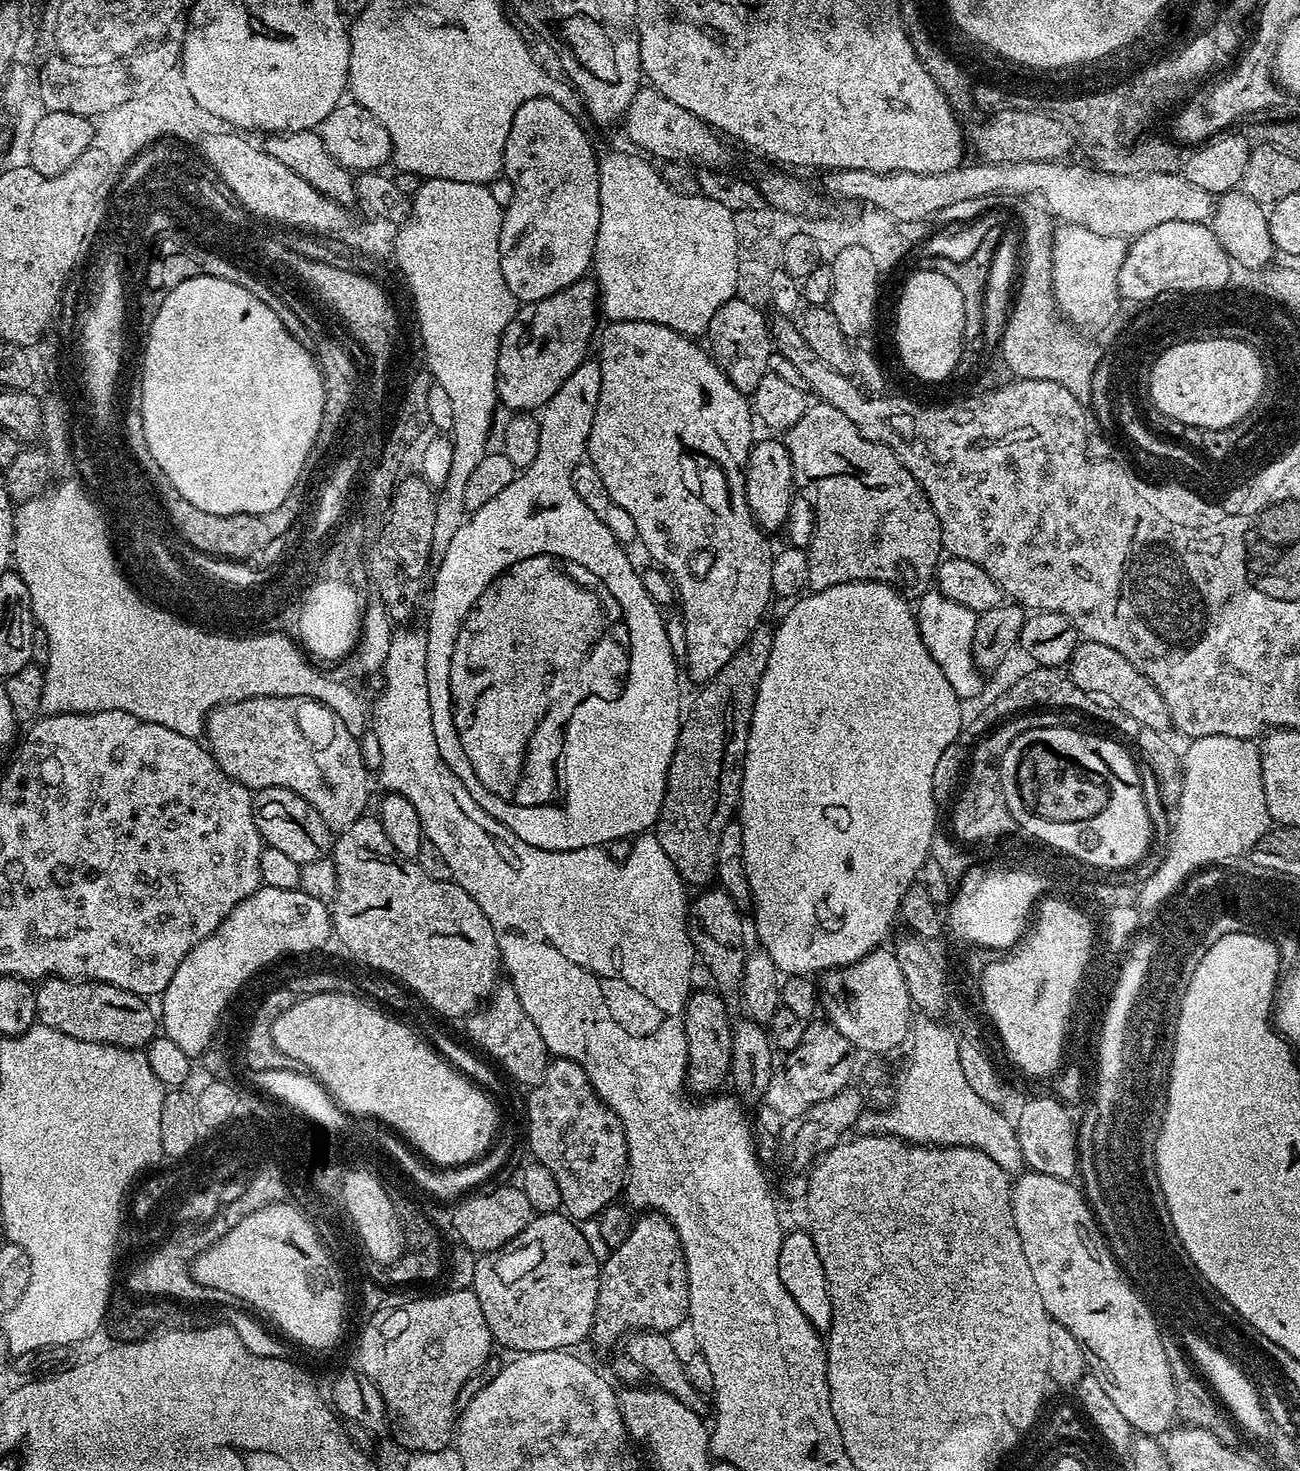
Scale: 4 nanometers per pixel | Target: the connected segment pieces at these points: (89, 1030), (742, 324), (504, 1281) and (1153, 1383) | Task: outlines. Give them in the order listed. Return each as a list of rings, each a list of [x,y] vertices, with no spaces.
[[[60,976],[47,977],[35,985],[36,1019],[39,1023],[50,1026],[62,1034],[70,1034],[70,1038],[78,1038],[82,1042],[98,1042],[113,1044],[119,1048],[143,1049],[158,1032],[158,1016],[147,999],[136,996],[121,988],[101,985],[96,980],[64,980]]]
[[[733,298],[722,306],[710,318],[706,340],[712,343],[710,355],[730,378],[730,382],[740,392],[751,394],[758,390],[758,382],[769,371],[767,363],[774,351],[769,317],[764,317],[748,300]]]
[[[546,1212],[533,1215],[532,1221],[518,1233],[510,1242],[506,1242],[501,1248],[495,1248],[493,1252],[486,1252],[475,1257],[476,1265],[472,1268],[472,1284],[470,1290],[478,1298],[478,1306],[482,1306],[482,1314],[486,1318],[486,1326],[492,1332],[492,1339],[497,1345],[505,1344],[513,1348],[513,1353],[526,1352],[558,1352],[561,1350],[575,1349],[575,1344],[587,1341],[592,1334],[592,1323],[595,1320],[595,1306],[598,1302],[598,1290],[600,1280],[601,1261],[596,1260],[583,1237],[581,1229],[567,1215],[556,1212]]]
[[[1028,1170],[1015,1177],[1012,1206],[1026,1262],[1030,1262],[1034,1286],[1038,1286],[1042,1294],[1049,1317],[1064,1321],[1071,1328],[1070,1332],[1075,1332],[1084,1340],[1087,1345],[1084,1355],[1087,1367],[1094,1367],[1092,1375],[1102,1382],[1102,1390],[1106,1390],[1110,1402],[1114,1402],[1114,1407],[1126,1417],[1126,1422],[1130,1422],[1130,1426],[1143,1435],[1163,1437],[1173,1427],[1172,1420],[1175,1421],[1177,1415],[1174,1379],[1171,1378],[1170,1363],[1161,1347],[1156,1318],[1145,1297],[1133,1287],[1116,1263],[1116,1257],[1108,1247],[1083,1191],[1075,1183]]]

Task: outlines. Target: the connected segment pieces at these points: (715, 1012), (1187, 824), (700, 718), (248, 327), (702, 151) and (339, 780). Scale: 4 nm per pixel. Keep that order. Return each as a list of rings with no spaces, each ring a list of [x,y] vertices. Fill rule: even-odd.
[[[693,991],[684,1005],[684,1029],[686,1030],[686,1050],[688,1051],[688,1075],[686,1088],[690,1093],[711,1097],[729,1079],[732,1071],[732,1026],[733,1017],[728,1017],[725,997],[719,991]]]
[[[1197,736],[1189,744],[1192,745],[1189,746],[1188,753],[1184,752],[1182,756],[1184,781],[1181,801],[1174,811],[1176,825],[1172,828],[1172,841],[1168,844],[1164,861],[1151,869],[1156,877],[1162,878],[1162,884],[1170,886],[1170,891],[1189,868],[1195,868],[1201,861],[1228,856],[1228,853],[1236,858],[1242,857],[1243,852],[1245,855],[1251,850],[1270,827],[1266,794],[1262,786],[1259,747],[1251,740],[1229,736]]]
[[[767,626],[751,632],[748,641],[736,651],[734,658],[730,658],[730,662],[726,662],[726,666],[722,666],[722,670],[718,670],[718,674],[714,674],[714,678],[701,687],[704,689],[697,694],[692,709],[689,712],[687,709],[683,717],[676,749],[670,758],[662,810],[654,825],[654,835],[658,838],[658,846],[666,850],[666,858],[674,862],[674,870],[678,870],[685,885],[692,887],[693,884],[696,890],[713,883],[718,838],[722,838],[722,830],[733,823],[740,802],[740,783],[744,777],[744,755],[756,705],[756,687],[762,682],[762,674],[766,674],[766,662],[770,662],[772,633],[773,629]]]
[[[206,275],[190,278],[164,297],[166,298],[161,302],[160,309],[150,320],[156,328],[153,328],[152,349],[145,380],[144,419],[152,452],[155,452],[160,464],[164,465],[164,471],[175,480],[180,492],[189,500],[195,501],[198,510],[206,510],[206,514],[257,516],[275,508],[283,508],[284,494],[291,487],[292,480],[295,480],[296,472],[300,471],[300,460],[304,460],[304,452],[308,452],[308,444],[312,443],[312,437],[316,434],[316,424],[320,424],[321,386],[311,360],[305,354],[298,356],[296,343],[284,335],[280,324],[276,320],[264,320],[264,316],[272,316],[271,312],[261,307],[252,307],[246,290],[230,280]]]
[[[641,86],[634,94],[632,105],[624,115],[622,127],[629,142],[633,144],[633,149],[641,148],[636,150],[641,153],[649,152],[644,154],[649,157],[657,156],[652,158],[660,162],[683,161],[705,169],[719,169],[728,160],[728,148],[723,144],[725,141],[709,124],[690,114],[690,110],[682,110],[678,102],[670,102],[670,98],[651,86]]]
[[[259,696],[258,698],[246,698],[239,700],[233,704],[221,704],[219,708],[210,713],[208,719],[204,722],[203,735],[208,736],[206,739],[206,747],[213,758],[218,762],[218,766],[223,772],[230,777],[243,784],[249,790],[259,790],[262,788],[285,788],[294,794],[298,794],[302,798],[306,798],[306,802],[310,802],[310,806],[314,806],[314,810],[318,810],[318,814],[322,814],[322,818],[326,822],[326,826],[333,834],[342,833],[342,826],[347,828],[352,825],[350,818],[354,818],[357,814],[356,810],[362,804],[362,798],[370,798],[370,788],[368,788],[368,768],[364,765],[364,756],[360,753],[360,744],[357,733],[351,732],[346,726],[346,722],[342,722],[342,718],[338,714],[334,714],[334,710],[327,708],[321,700],[311,700],[309,696]]]

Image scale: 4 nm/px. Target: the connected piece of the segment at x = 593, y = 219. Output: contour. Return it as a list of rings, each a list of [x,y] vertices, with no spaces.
[[[550,96],[530,98],[518,106],[504,147],[503,175],[514,186],[514,202],[504,209],[500,231],[502,278],[517,302],[532,304],[558,294],[566,286],[585,279],[592,268],[600,217],[600,165],[581,121]]]

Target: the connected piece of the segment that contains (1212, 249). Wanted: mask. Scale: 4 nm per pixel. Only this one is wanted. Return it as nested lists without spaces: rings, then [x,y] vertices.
[[[1162,222],[1128,244],[1120,271],[1120,294],[1148,296],[1164,288],[1209,288],[1228,277],[1228,255],[1208,224]]]

